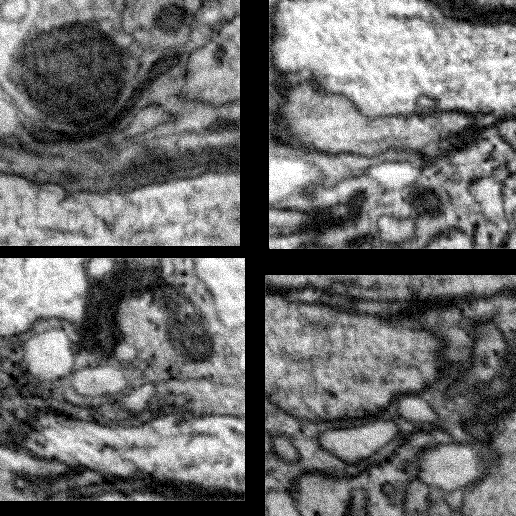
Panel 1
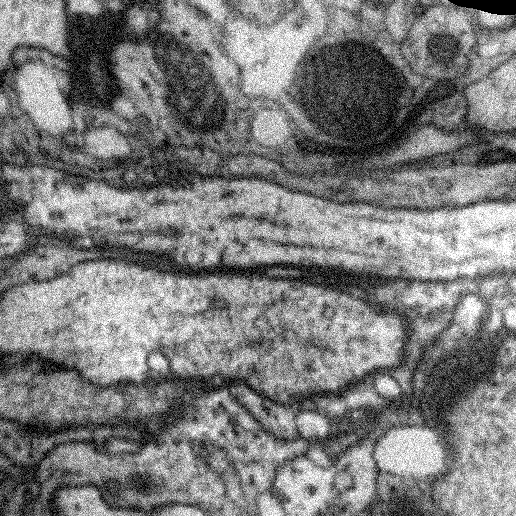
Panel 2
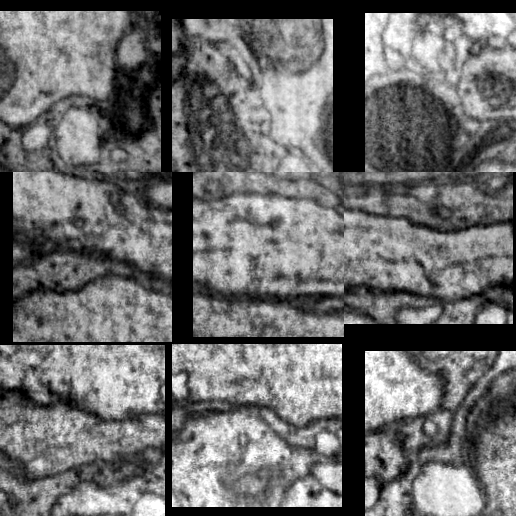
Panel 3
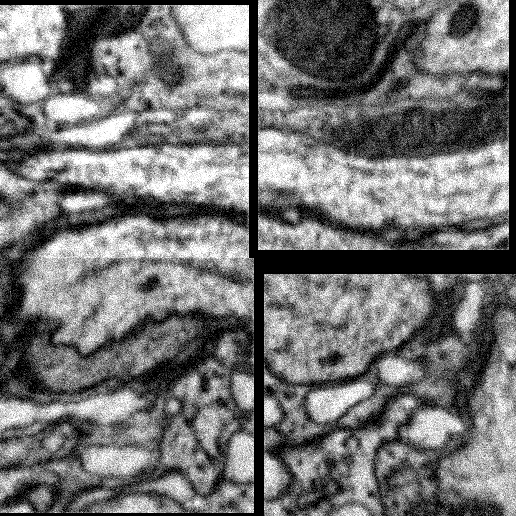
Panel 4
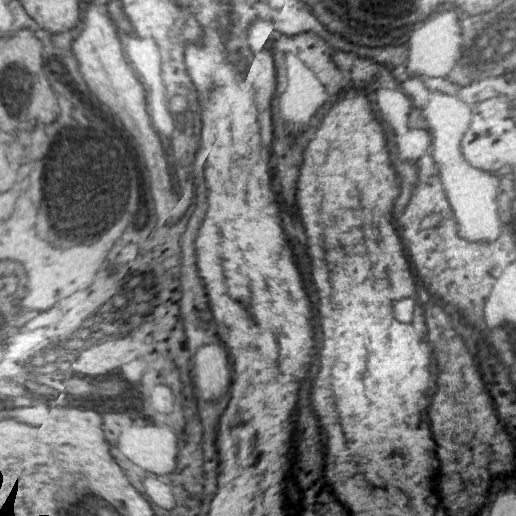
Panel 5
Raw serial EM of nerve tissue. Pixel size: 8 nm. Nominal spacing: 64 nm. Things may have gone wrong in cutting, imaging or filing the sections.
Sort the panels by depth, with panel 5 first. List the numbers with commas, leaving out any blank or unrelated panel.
5, 3, 2, 1, 4

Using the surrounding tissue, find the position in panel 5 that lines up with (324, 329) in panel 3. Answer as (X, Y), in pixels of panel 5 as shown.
(310, 204)

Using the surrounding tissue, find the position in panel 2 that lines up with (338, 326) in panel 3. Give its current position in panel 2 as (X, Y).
(278, 293)

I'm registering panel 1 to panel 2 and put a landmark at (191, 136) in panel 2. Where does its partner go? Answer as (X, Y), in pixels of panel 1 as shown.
(185, 370)

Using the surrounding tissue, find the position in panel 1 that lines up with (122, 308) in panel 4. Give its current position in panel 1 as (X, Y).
(407, 83)

